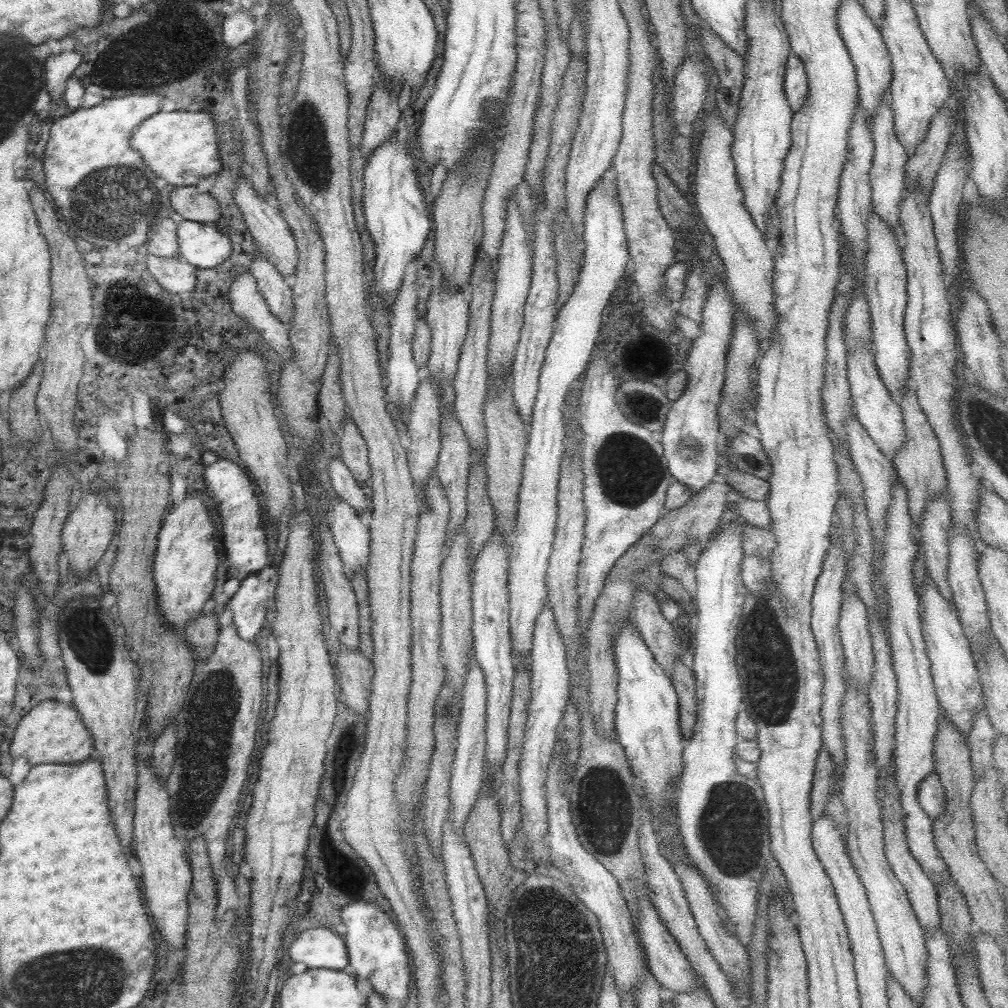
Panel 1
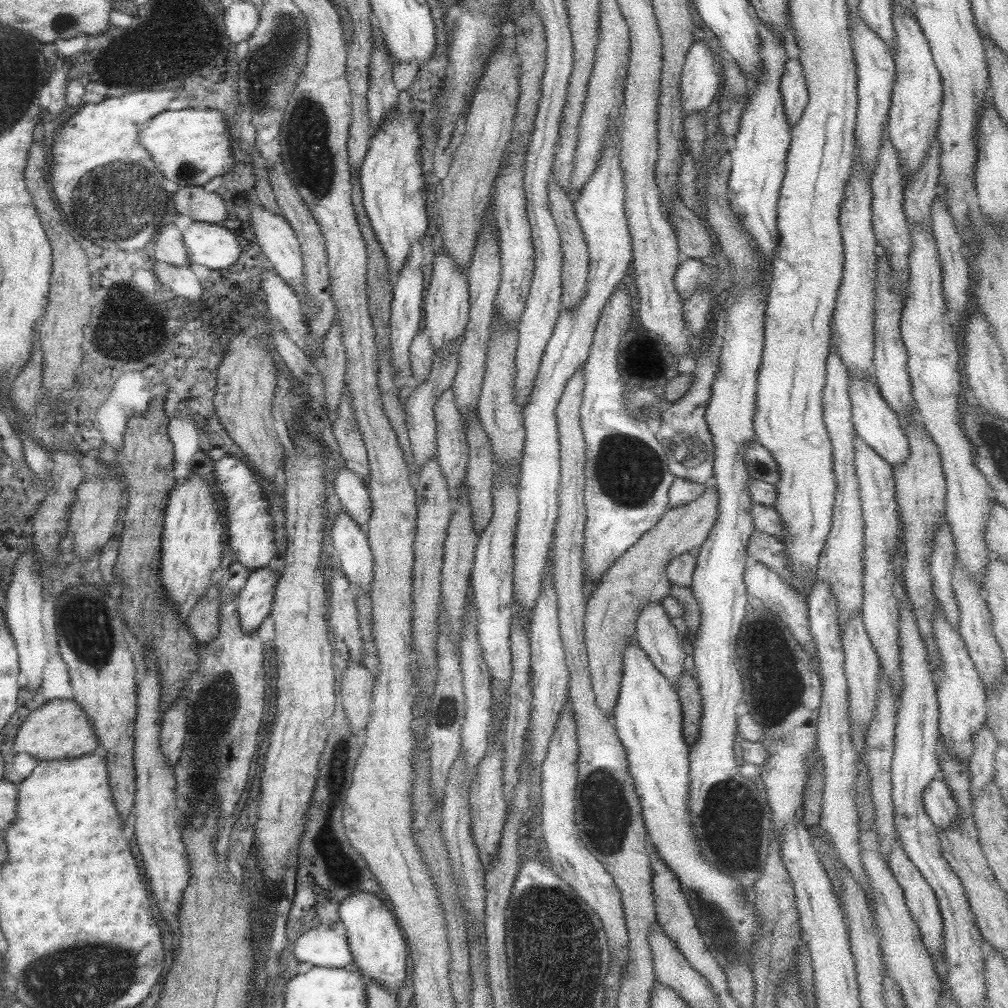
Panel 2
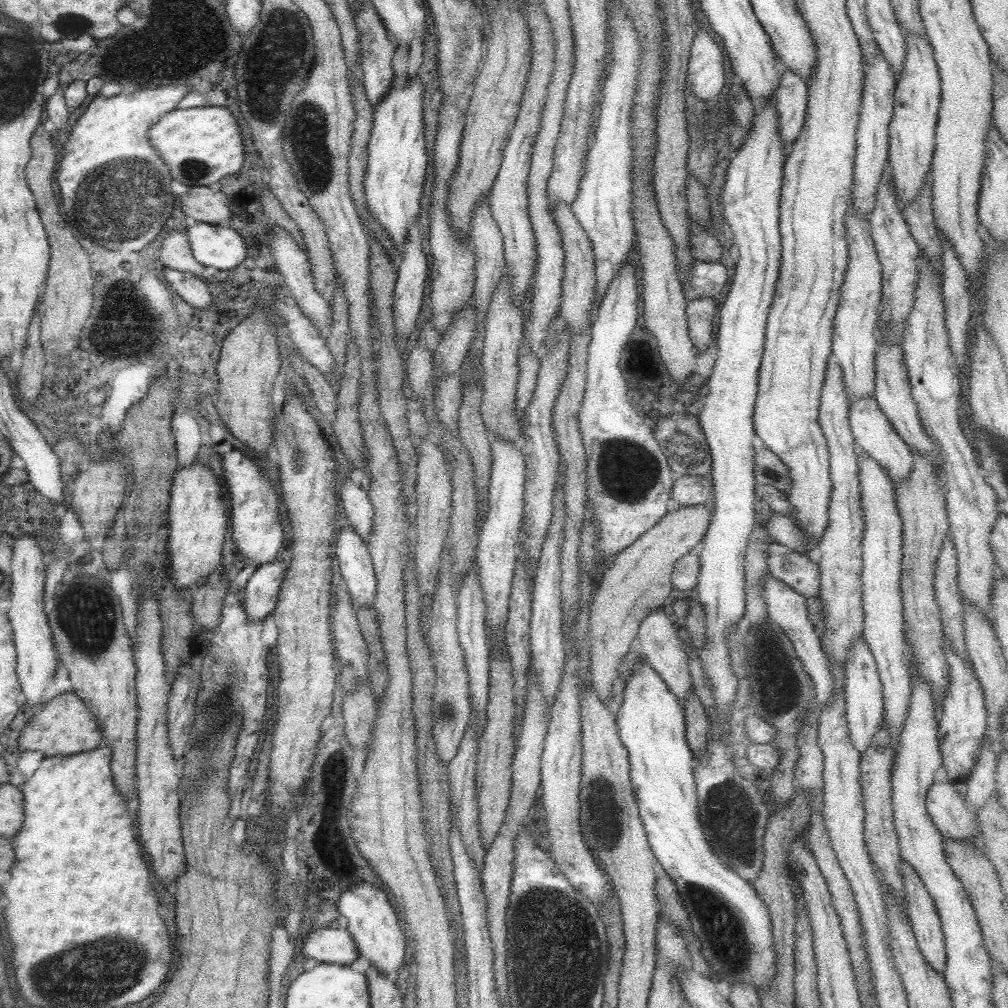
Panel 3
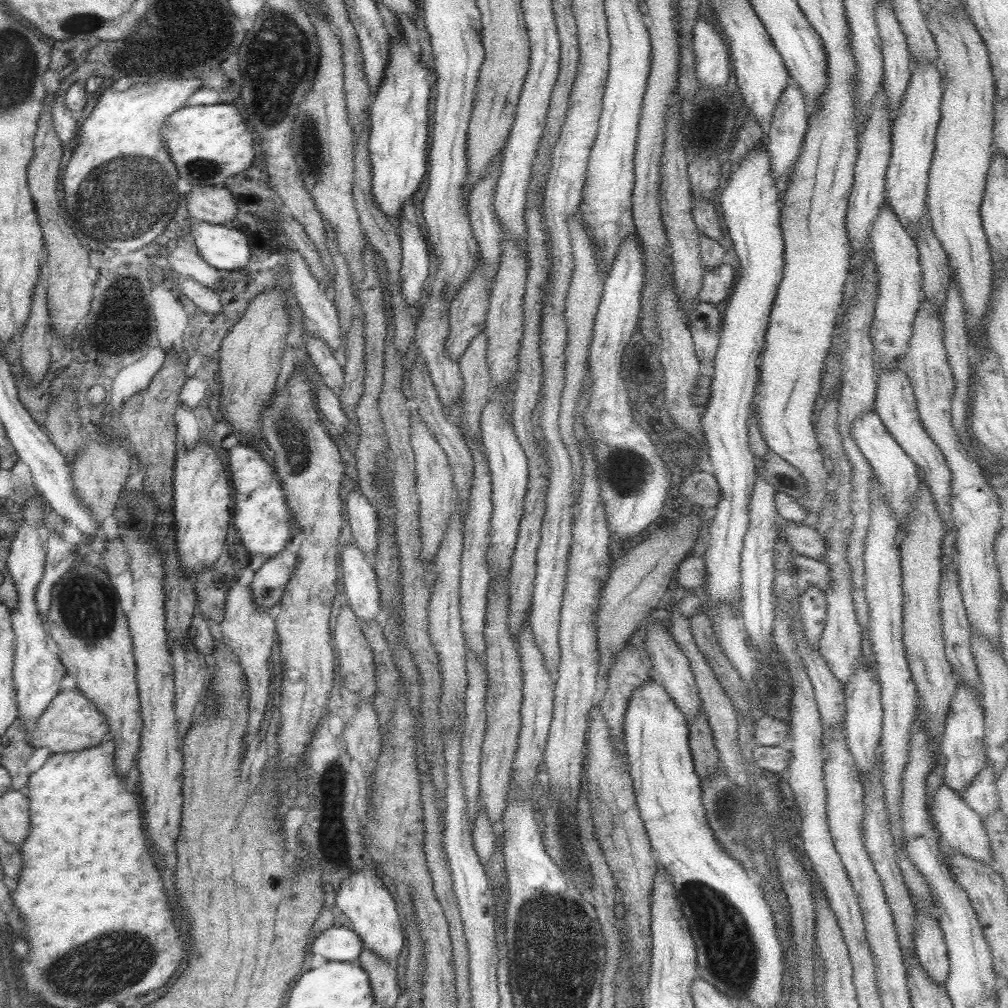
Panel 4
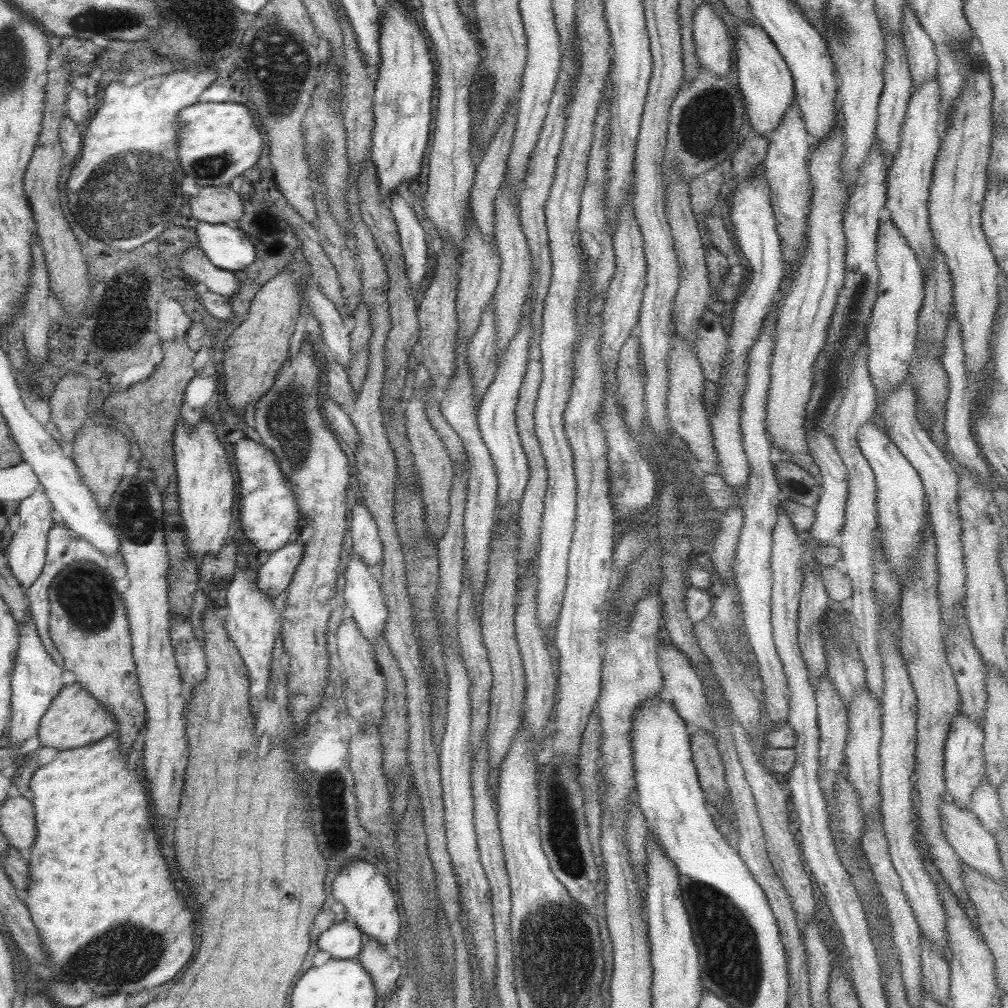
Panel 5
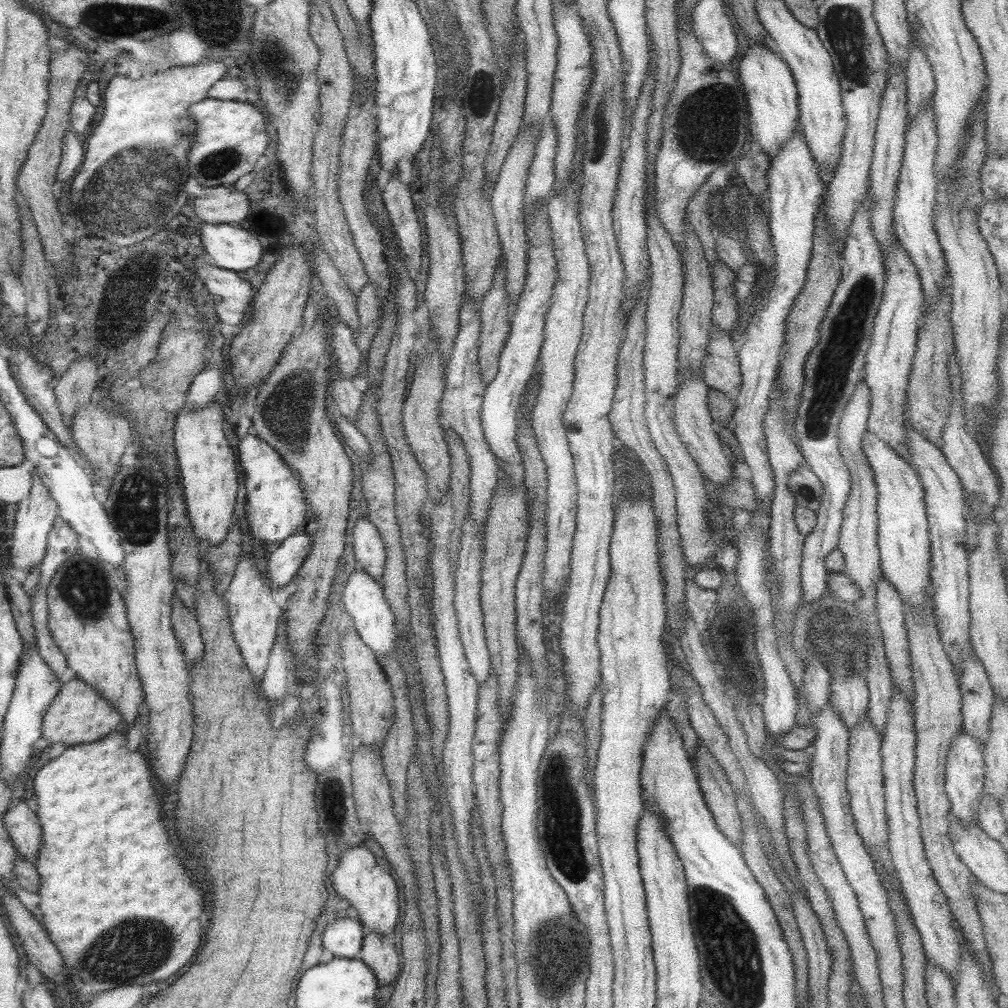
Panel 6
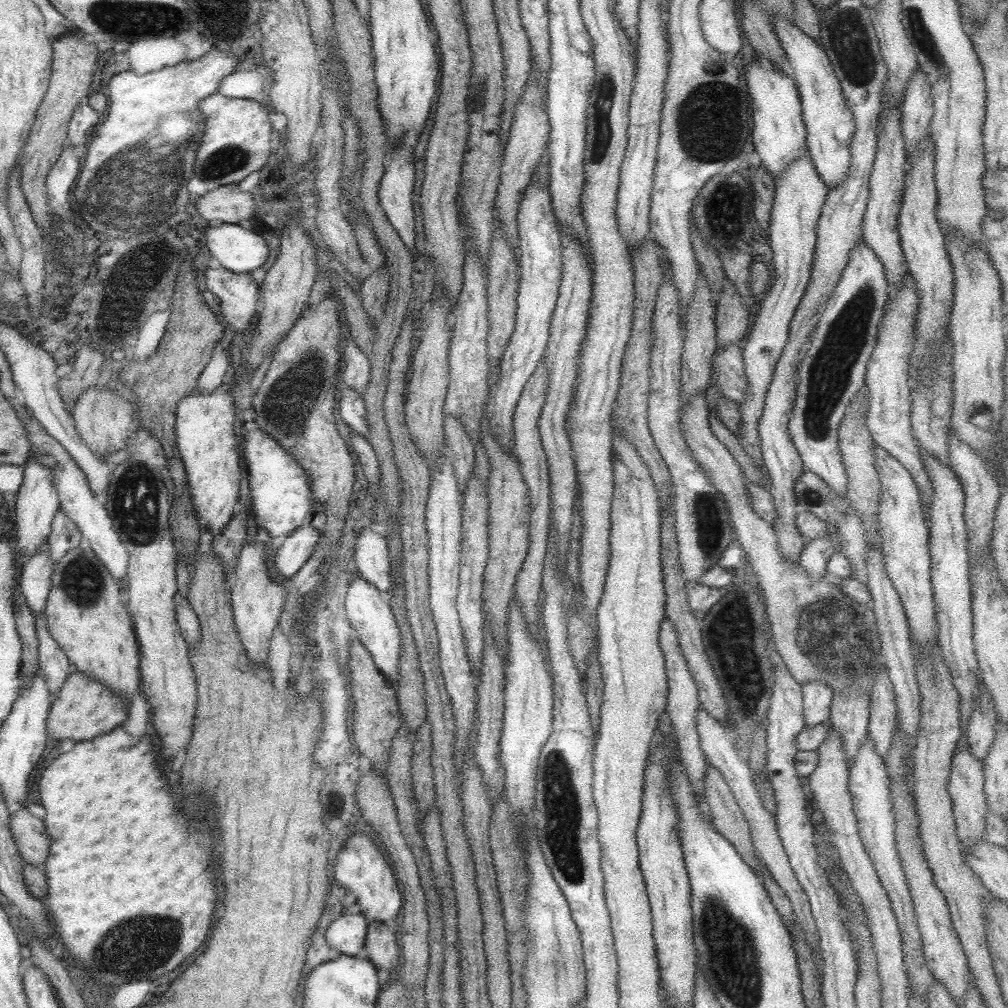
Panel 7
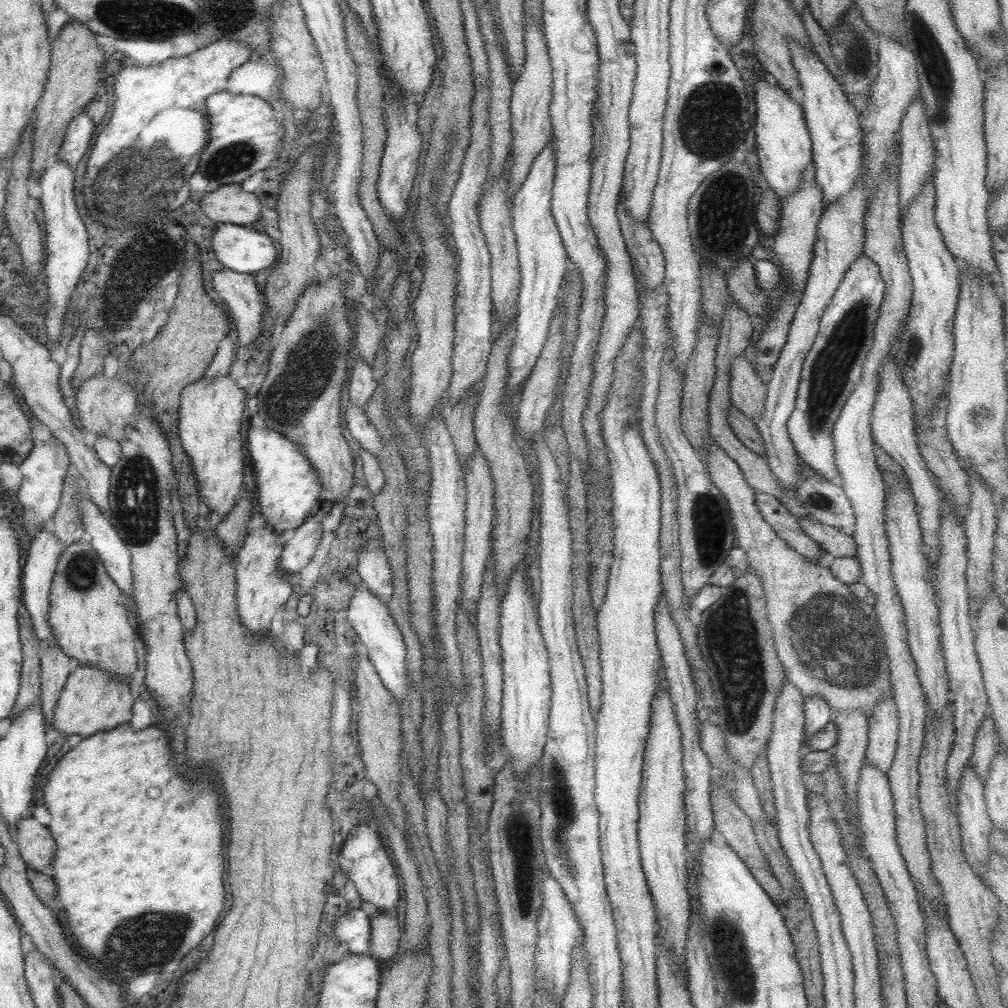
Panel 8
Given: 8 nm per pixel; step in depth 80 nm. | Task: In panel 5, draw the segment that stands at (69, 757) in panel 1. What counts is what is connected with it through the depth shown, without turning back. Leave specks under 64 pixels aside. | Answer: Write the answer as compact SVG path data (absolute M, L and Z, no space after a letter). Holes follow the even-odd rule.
M77 683L63 686L51 700L36 730L39 746L54 748L57 751L93 745L96 741L115 733L113 717L86 690Z

